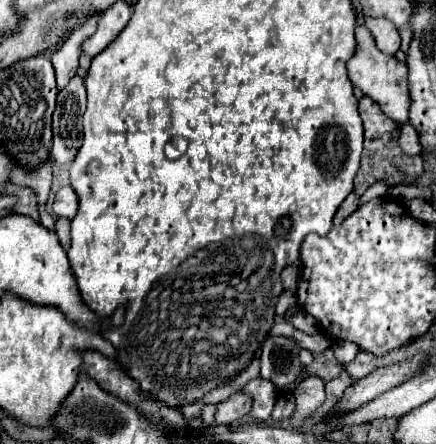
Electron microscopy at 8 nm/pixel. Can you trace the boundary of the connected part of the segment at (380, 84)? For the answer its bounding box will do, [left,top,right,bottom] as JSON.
[346,25,410,127]

